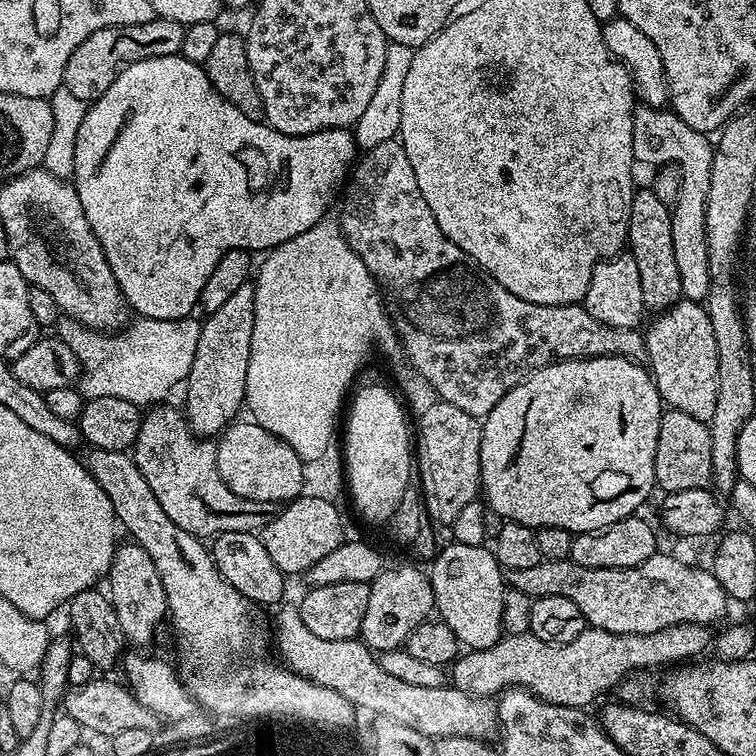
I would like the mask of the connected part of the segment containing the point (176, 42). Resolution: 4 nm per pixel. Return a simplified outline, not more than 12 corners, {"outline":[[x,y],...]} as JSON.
{"outline":[[185,25],[94,30],[66,62],[63,91],[97,100],[139,60],[175,56]]}

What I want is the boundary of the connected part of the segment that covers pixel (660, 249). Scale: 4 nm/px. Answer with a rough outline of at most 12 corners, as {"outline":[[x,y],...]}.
{"outline":[[637,187],[627,251],[645,309],[682,299],[671,207]]}

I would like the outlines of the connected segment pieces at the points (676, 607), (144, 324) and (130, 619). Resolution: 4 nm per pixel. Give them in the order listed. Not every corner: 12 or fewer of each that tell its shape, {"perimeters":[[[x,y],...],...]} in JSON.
{"perimeters":[[[657,554],[590,570],[511,569],[511,587],[570,598],[610,634],[715,625],[730,598],[707,567]],[[59,321],[85,397],[156,406],[194,365],[201,321],[125,332]],[[121,543],[106,577],[118,626],[148,644],[168,616],[158,566]]]}

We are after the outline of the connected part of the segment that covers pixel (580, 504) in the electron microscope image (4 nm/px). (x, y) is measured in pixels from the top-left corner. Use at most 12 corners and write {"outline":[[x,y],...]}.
{"outline":[[643,363],[547,364],[483,417],[487,507],[570,533],[657,487]]}

